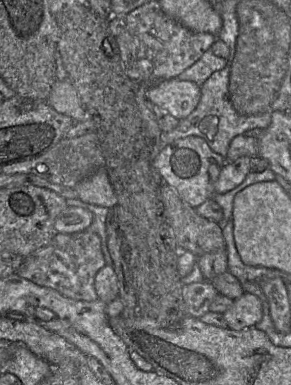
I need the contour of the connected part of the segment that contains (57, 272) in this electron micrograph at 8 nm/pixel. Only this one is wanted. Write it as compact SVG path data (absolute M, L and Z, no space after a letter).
M85 230L73 234L57 233L49 244L24 258L16 274L39 286L54 289L67 298L92 302L98 299L95 276L105 265L99 236Z

